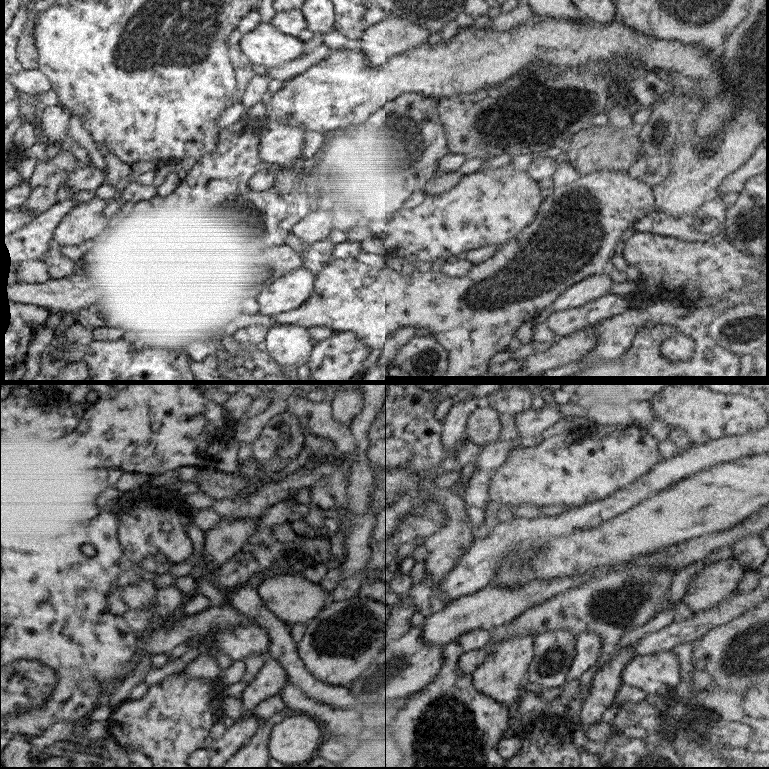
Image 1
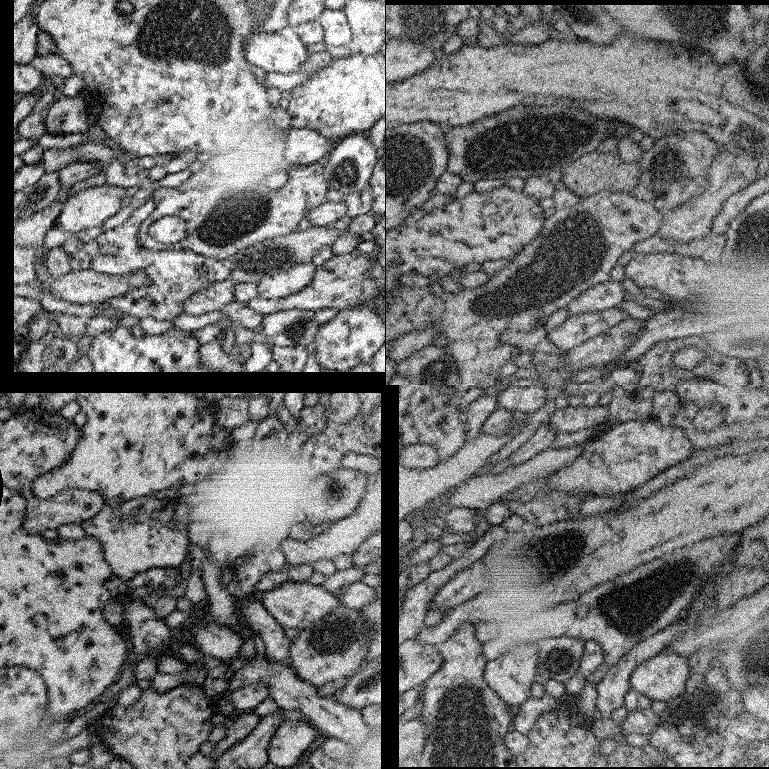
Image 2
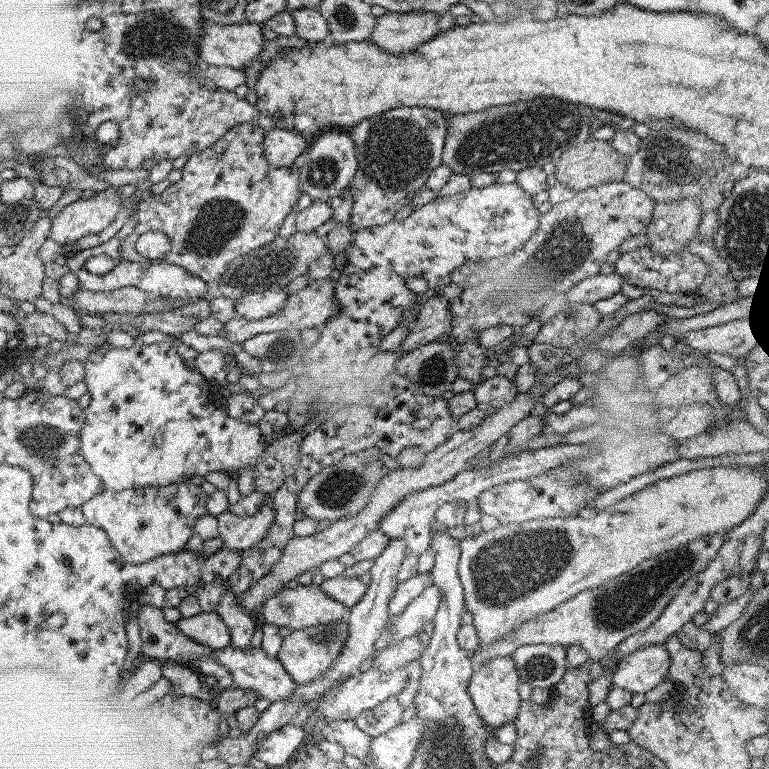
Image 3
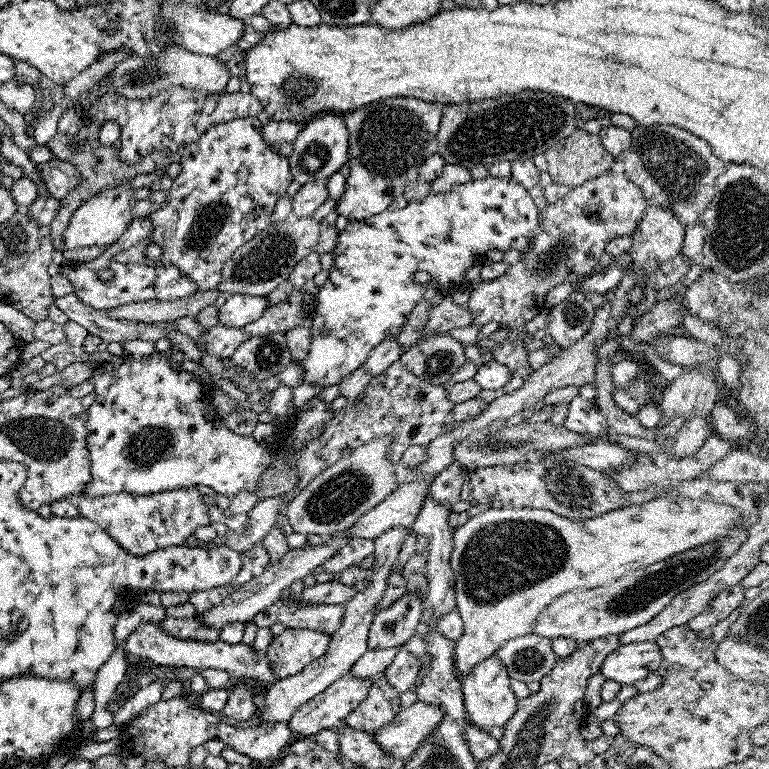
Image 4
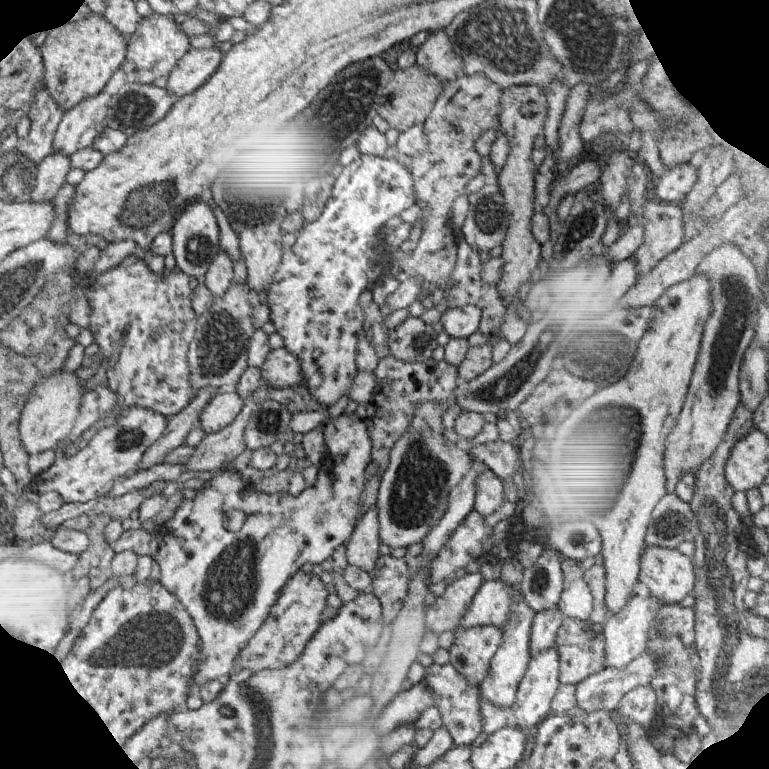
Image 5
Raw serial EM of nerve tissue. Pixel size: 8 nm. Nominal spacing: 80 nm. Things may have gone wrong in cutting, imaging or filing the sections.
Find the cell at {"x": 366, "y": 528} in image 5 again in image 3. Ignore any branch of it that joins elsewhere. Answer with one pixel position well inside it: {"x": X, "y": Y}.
{"x": 238, "y": 534}

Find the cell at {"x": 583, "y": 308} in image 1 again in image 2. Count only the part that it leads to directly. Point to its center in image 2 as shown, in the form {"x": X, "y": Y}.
{"x": 577, "y": 329}

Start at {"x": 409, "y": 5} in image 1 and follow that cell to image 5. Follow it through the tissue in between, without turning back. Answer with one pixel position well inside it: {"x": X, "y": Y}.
{"x": 157, "y": 47}

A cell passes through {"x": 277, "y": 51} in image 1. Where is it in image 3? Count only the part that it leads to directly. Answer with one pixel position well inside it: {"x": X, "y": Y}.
{"x": 221, "y": 46}

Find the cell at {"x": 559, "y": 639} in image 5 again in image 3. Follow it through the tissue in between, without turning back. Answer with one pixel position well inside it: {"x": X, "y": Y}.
{"x": 383, "y": 718}

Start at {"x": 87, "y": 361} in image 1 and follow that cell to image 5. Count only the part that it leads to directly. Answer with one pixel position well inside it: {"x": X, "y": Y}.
{"x": 228, "y": 551}

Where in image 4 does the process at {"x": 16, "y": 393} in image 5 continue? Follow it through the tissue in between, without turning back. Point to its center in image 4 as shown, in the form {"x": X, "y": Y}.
{"x": 98, "y": 166}

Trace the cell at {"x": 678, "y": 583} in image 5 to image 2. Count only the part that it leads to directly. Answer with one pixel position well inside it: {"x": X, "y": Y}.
{"x": 510, "y": 678}

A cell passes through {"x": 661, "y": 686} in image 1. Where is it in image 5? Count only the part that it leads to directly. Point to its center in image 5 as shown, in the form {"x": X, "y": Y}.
{"x": 750, "y": 459}

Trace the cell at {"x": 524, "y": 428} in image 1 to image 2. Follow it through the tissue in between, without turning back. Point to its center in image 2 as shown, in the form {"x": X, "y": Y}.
{"x": 564, "y": 421}

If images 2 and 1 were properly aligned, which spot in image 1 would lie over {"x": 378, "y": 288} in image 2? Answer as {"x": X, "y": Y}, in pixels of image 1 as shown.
{"x": 368, "y": 303}

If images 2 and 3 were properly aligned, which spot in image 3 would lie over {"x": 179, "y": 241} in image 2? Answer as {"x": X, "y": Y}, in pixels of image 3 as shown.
{"x": 167, "y": 257}

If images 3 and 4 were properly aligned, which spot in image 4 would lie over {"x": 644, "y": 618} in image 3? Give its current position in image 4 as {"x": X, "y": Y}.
{"x": 642, "y": 617}

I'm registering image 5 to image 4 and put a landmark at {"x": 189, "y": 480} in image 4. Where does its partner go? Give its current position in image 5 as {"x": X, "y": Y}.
{"x": 287, "y": 571}

